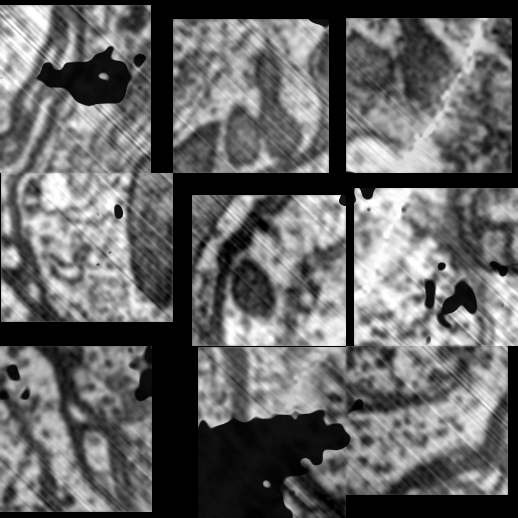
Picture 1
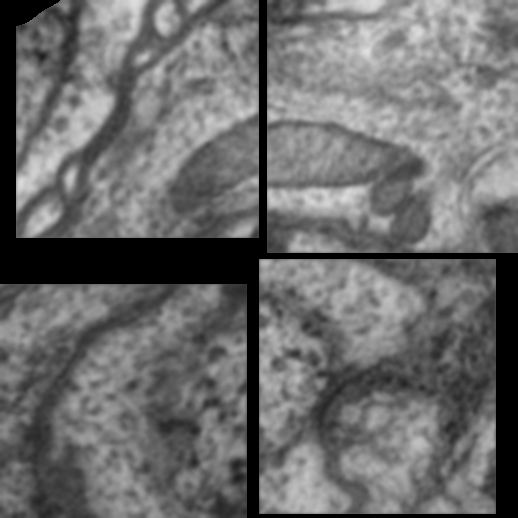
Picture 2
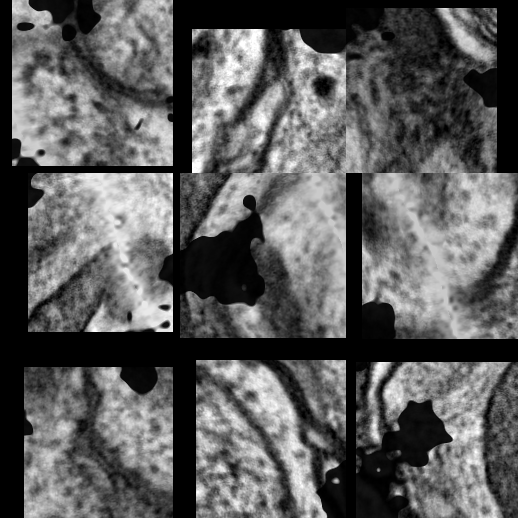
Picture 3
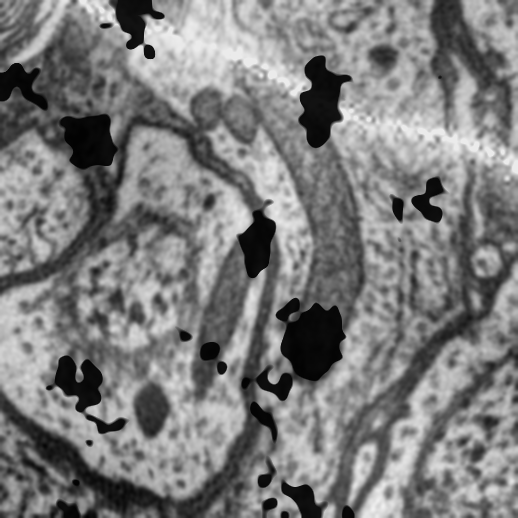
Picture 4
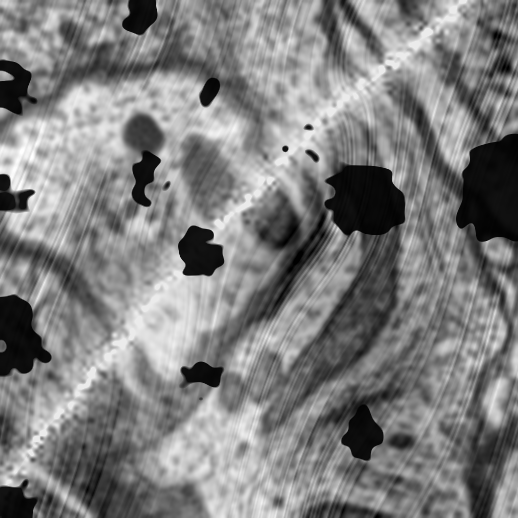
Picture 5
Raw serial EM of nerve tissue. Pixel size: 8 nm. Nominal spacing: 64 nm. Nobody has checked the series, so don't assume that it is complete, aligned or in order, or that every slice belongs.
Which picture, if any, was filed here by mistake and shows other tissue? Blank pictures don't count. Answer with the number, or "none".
none

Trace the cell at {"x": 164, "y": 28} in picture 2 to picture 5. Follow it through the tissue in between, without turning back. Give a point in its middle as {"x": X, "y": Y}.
{"x": 493, "y": 248}

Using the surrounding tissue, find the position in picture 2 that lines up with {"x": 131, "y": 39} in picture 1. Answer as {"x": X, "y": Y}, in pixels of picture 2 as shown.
{"x": 431, "y": 46}

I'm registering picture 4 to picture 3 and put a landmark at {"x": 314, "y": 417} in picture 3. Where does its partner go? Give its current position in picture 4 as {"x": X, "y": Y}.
{"x": 397, "y": 388}

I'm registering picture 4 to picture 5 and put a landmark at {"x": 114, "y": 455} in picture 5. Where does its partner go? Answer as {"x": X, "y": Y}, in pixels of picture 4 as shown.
{"x": 87, "y": 72}

